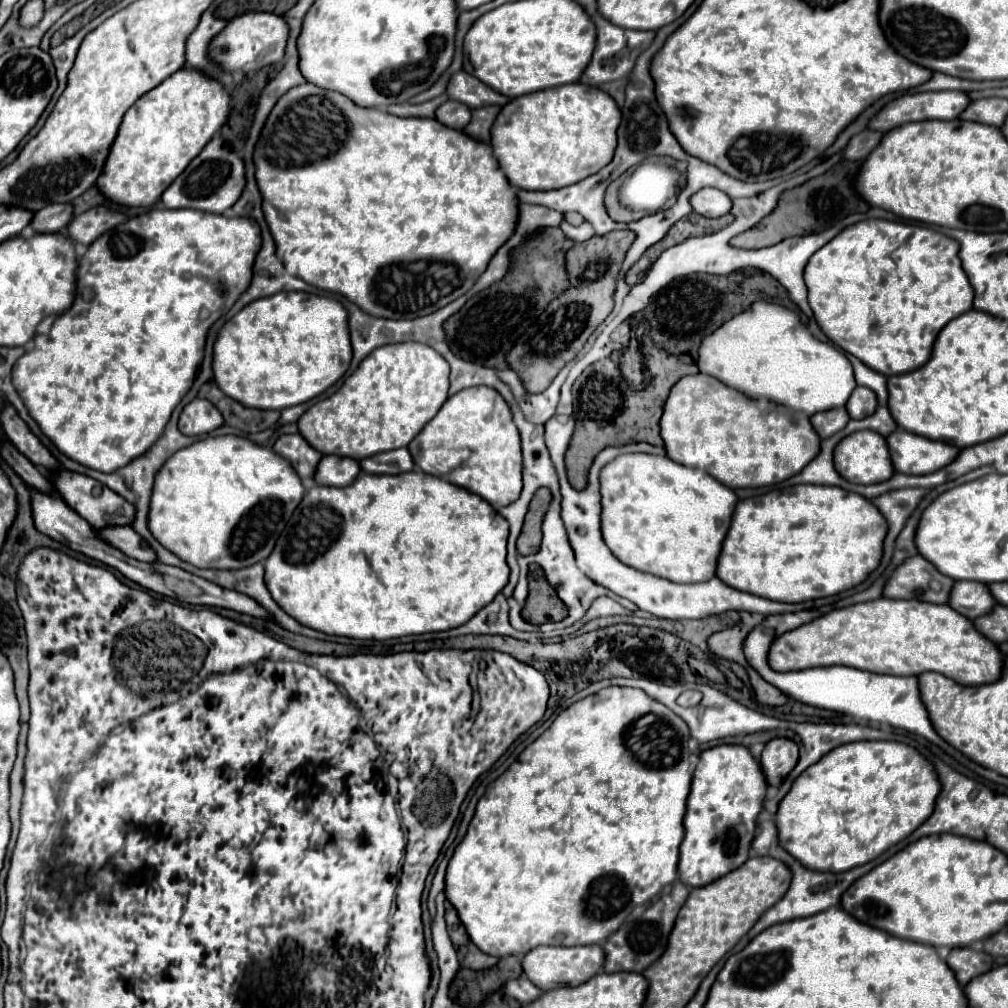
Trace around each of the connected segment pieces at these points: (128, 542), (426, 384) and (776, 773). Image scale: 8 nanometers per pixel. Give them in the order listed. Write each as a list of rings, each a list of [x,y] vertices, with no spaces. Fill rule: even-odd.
[[[101,528],[97,530],[101,534],[105,534],[109,540],[109,544],[113,544],[113,548],[117,548],[119,552],[125,552],[129,558],[141,560],[141,562],[155,562],[155,554],[153,550],[143,542],[143,538],[139,534],[133,532],[133,528]]]
[[[419,342],[375,348],[333,396],[313,404],[299,418],[299,434],[321,454],[363,460],[407,446],[447,400],[449,364]]]
[[[775,738],[765,744],[761,754],[761,768],[769,786],[779,786],[799,760],[799,748],[793,740]]]

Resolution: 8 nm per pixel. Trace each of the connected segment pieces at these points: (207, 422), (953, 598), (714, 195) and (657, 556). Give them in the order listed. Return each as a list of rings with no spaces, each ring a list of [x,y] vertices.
[[[199,398],[189,402],[179,416],[179,428],[187,436],[213,432],[221,424],[223,424],[223,416],[219,414],[219,410],[209,400],[199,400]]]
[[[955,582],[947,604],[969,620],[975,620],[989,612],[995,606],[995,600],[991,598],[987,586],[981,582]]]
[[[701,188],[691,196],[689,202],[693,212],[707,218],[717,218],[731,210],[731,198],[717,188]]]
[[[625,454],[601,470],[601,532],[609,550],[627,566],[673,582],[705,582],[715,576],[721,542],[727,534],[737,496],[703,470],[681,466],[667,456]]]

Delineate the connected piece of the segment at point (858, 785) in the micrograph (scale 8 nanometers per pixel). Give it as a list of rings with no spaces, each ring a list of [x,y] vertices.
[[[887,740],[843,744],[801,772],[791,790],[779,802],[775,816],[779,844],[809,870],[847,872],[849,868],[877,858],[889,846],[901,842],[917,830],[931,816],[939,790],[933,766],[907,744]]]

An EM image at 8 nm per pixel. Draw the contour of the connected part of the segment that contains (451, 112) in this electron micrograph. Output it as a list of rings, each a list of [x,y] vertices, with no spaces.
[[[447,100],[443,102],[437,110],[435,110],[435,118],[449,126],[449,128],[455,128],[455,130],[463,130],[467,124],[469,124],[469,118],[471,118],[471,112],[465,104],[461,102],[455,102],[455,100]]]

